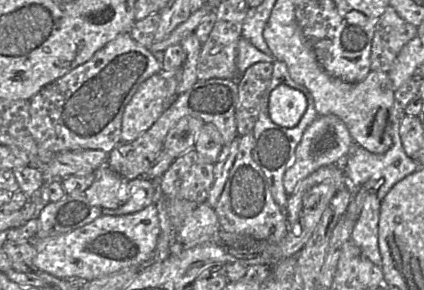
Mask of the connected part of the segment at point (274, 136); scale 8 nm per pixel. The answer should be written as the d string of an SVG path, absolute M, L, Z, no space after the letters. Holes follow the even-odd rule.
M276 59L273 63L273 72L270 79L270 84L263 95L259 116L252 131L254 135L254 147L252 150L252 155L253 159L262 169L268 181L274 201L283 210L285 210L287 207L289 196L286 193L283 185L284 174L294 159L296 148L301 142L304 132L317 118L318 114L316 112L314 99L311 93L304 86L294 82L289 74L287 65L283 61ZM280 84L285 84L291 88L301 91L307 99L306 109L299 122L294 126L284 126L277 123L276 121L273 123L270 119L268 109L269 99L272 91Z

